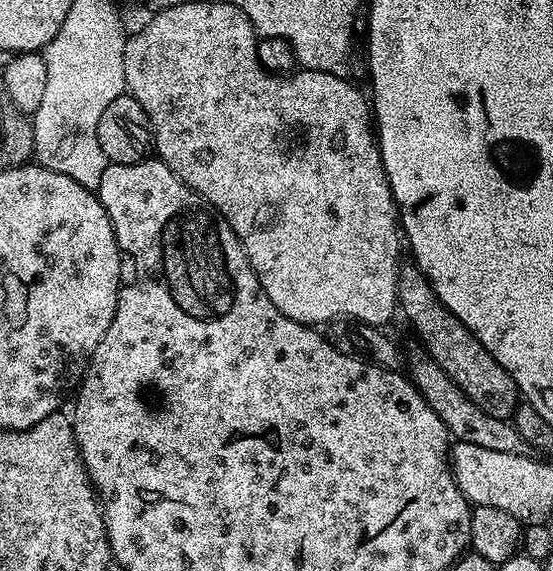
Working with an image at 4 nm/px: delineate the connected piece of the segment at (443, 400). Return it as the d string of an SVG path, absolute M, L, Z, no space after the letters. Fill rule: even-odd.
M417 349L410 355L410 371L408 378L414 387L422 394L424 401L444 421L451 440L468 445L480 445L480 449L492 449L492 453L516 453L517 455L530 455L532 448L524 437L520 437L510 419L492 417L492 413L484 413L468 396L436 365L434 358L426 354L425 350Z

